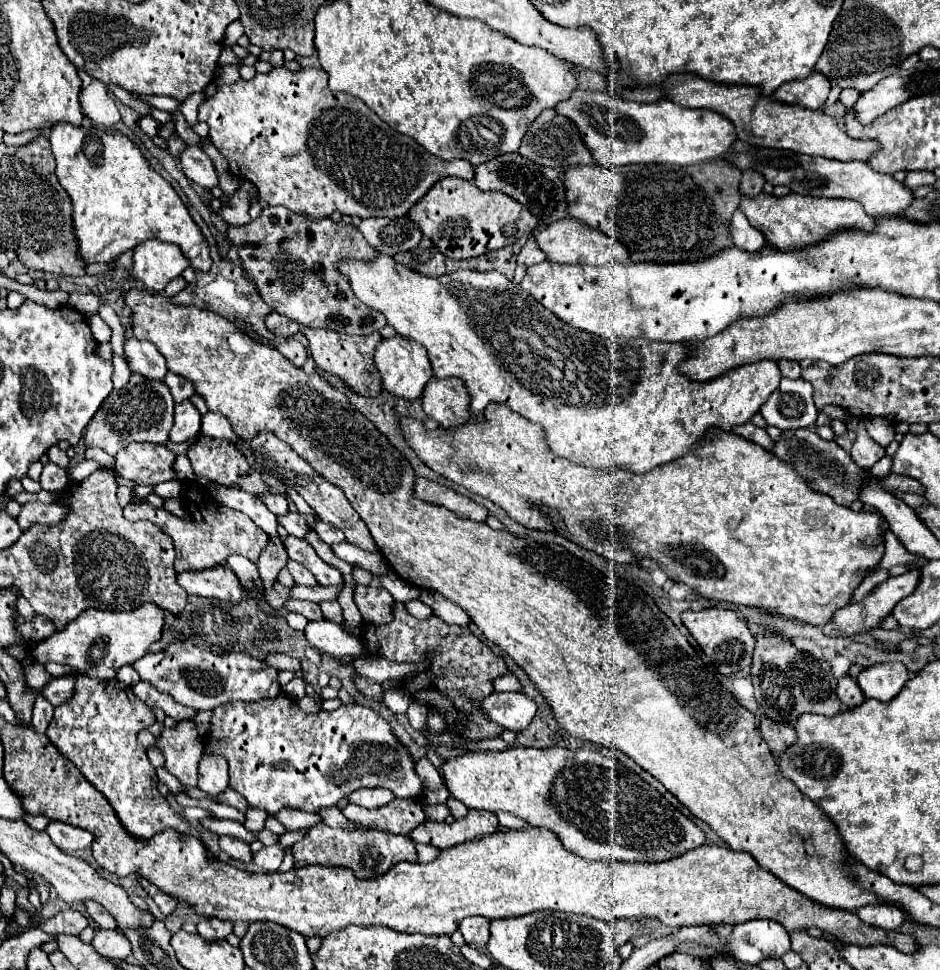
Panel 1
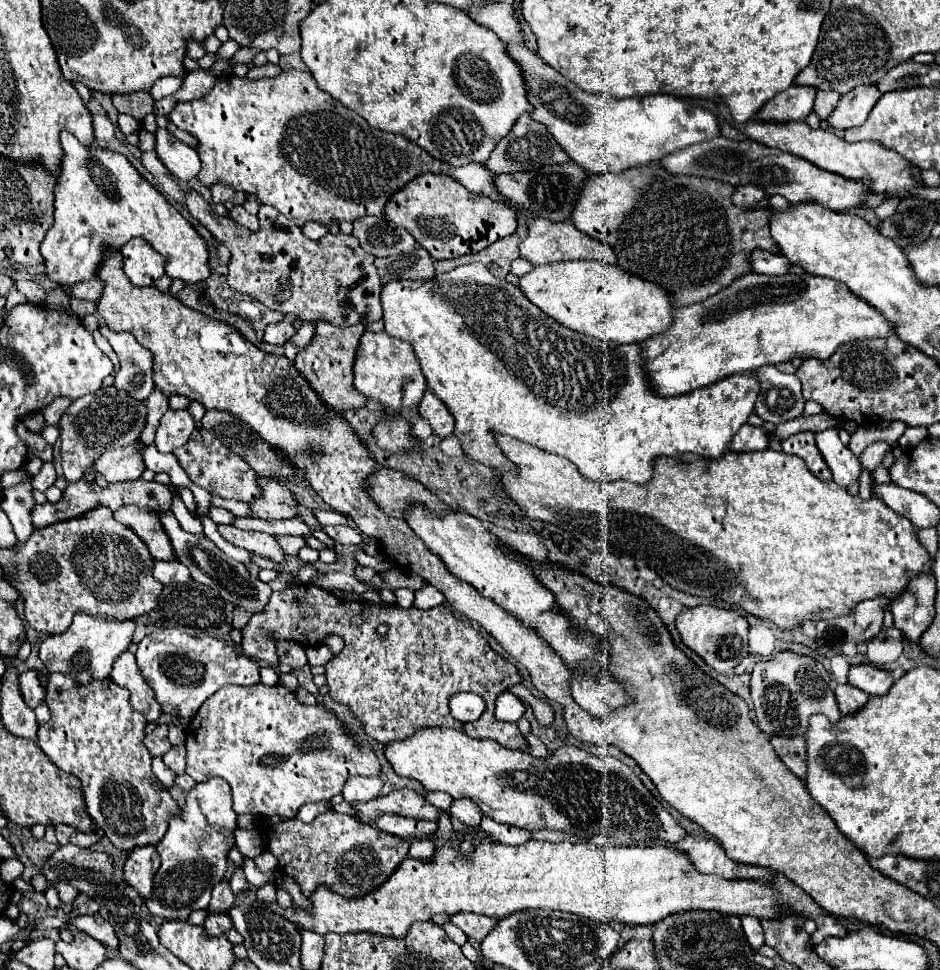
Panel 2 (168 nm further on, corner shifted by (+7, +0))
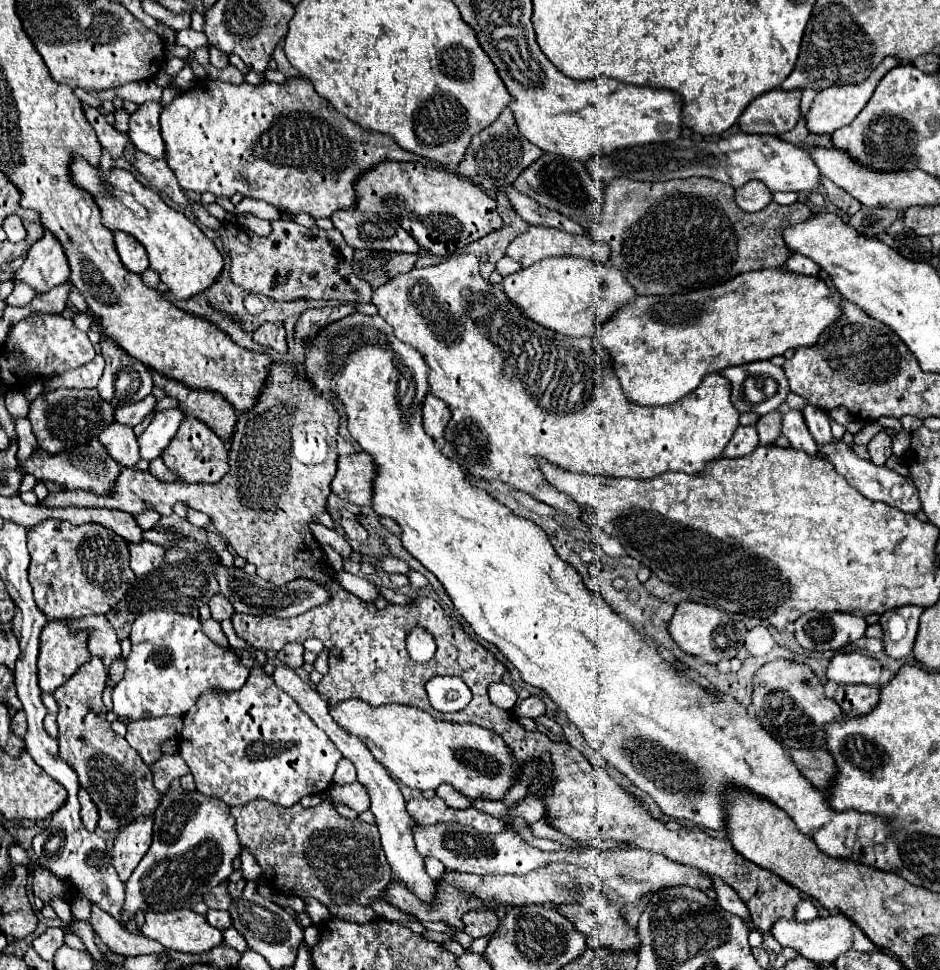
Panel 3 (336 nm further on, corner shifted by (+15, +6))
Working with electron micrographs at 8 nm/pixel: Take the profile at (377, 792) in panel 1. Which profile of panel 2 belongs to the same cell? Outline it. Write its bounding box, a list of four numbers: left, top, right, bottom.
[343,777,383,801]

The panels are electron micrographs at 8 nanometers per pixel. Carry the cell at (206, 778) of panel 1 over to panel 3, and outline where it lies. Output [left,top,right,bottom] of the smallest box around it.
[121,791,241,923]

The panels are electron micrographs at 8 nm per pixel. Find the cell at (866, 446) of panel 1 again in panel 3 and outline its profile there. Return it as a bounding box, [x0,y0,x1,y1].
[867,431,893,465]

